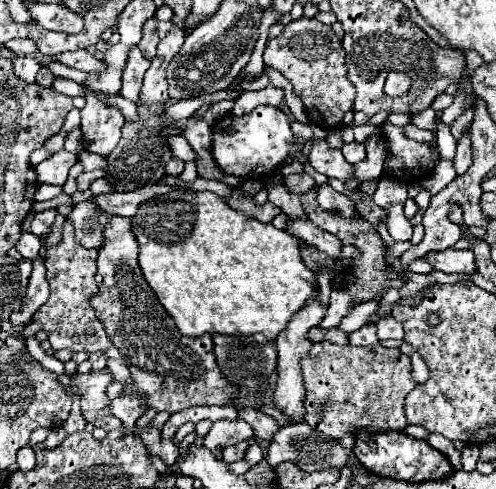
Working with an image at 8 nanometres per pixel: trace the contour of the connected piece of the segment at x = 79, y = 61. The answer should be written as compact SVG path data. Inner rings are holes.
M87 50L63 52L63 54L57 54L55 60L61 62L61 64L65 64L65 66L83 70L83 72L99 72L99 70L103 70L103 62L97 60L97 58L95 58L91 52L87 52Z

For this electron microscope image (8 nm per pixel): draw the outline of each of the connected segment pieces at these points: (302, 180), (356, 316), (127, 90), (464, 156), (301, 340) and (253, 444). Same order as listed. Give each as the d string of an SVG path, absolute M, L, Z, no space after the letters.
M303 172L303 174L285 176L285 184L293 194L303 194L303 192L307 192L307 190L311 190L315 186L315 180L307 172Z
M363 302L363 306L355 306L355 308L343 318L343 322L337 324L337 328L339 328L341 332L345 332L345 334L351 334L353 330L359 330L361 326L365 326L367 318L373 314L373 310L375 310L377 304L379 304L379 302Z
M131 50L129 54L129 62L125 66L123 72L123 88L121 88L121 96L137 102L139 100L139 92L141 92L141 84L143 84L143 76L149 68L149 60L141 54L141 50Z
M469 128L465 130L465 134L461 136L459 144L457 144L457 156L455 156L455 170L461 176L471 164L473 164L473 146L471 146L471 138L469 138Z
M311 298L295 316L291 316L287 328L277 336L277 352L279 352L279 368L277 368L277 386L273 392L273 400L283 414L287 414L293 422L303 422L303 380L299 370L299 360L307 356L307 350L311 348L311 342L307 340L307 332L321 322L325 316L327 306L319 302L319 298Z
M255 436L247 438L247 442L249 442L249 450L247 450L247 454L245 454L245 461L252 466L257 465L263 460L263 450L261 450L261 446L257 444L257 438L255 438Z

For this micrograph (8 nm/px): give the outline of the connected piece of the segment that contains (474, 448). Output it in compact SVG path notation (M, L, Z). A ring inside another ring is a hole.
M469 444L462 450L462 466L466 472L472 472L476 470L476 464L479 459L479 447L475 444Z

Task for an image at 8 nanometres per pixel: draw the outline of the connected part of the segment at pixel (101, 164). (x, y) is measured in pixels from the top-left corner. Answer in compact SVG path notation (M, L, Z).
M81 152L81 154L79 154L79 160L81 160L81 164L83 164L85 170L95 170L95 168L105 170L105 166L107 166L107 158L103 158L103 156L99 156L99 154Z

